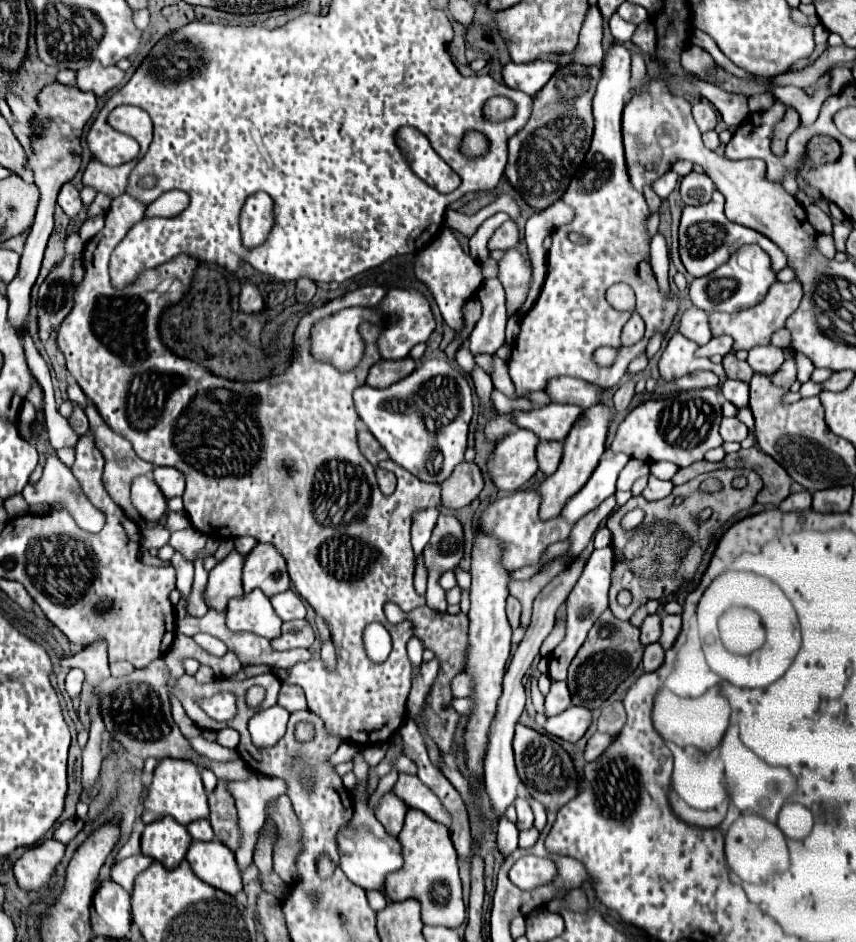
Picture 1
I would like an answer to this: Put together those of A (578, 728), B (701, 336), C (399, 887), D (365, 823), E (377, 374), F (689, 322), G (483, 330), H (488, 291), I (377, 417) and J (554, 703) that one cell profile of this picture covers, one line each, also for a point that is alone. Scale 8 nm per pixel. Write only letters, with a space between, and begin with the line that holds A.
A
B F
C
D
E
G H
I
J

